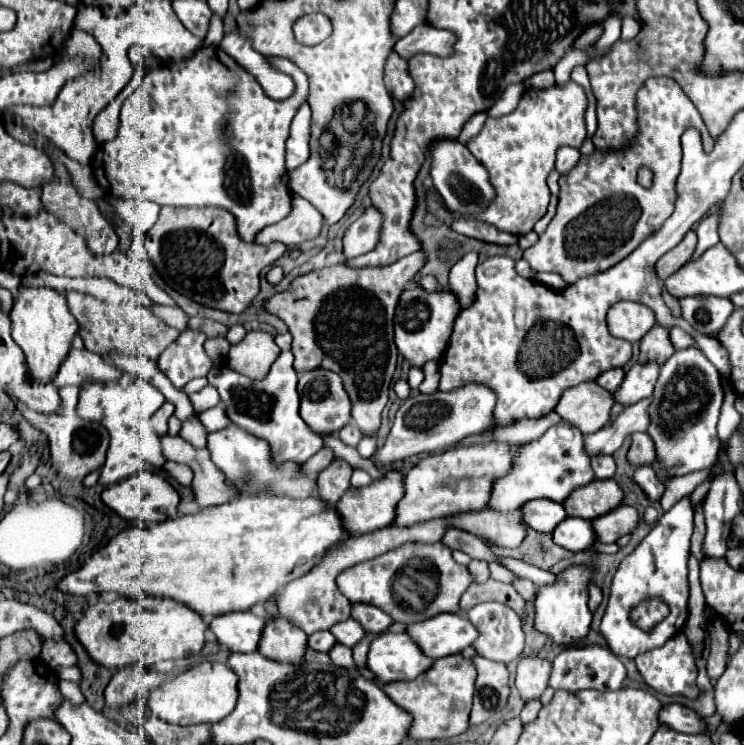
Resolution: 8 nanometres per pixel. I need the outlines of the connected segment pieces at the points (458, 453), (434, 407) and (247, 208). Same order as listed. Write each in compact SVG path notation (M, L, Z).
M487 444L487 446L461 446L449 452L419 460L405 478L405 496L397 504L395 520L391 526L415 526L431 518L441 518L473 508L485 508L493 482L507 474L511 468L509 448L511 444Z
M483 384L459 386L459 390L449 390L449 392L437 390L433 394L421 394L419 390L413 390L411 396L403 400L401 408L397 410L397 416L385 446L371 456L371 462L389 464L419 452L449 450L453 444L457 444L465 436L481 434L495 424L495 414L493 414L495 402L497 402L495 392Z
M203 46L187 60L163 62L157 70L149 72L141 88L137 88L121 108L117 138L103 142L93 158L93 174L99 186L109 196L143 198L159 206L225 208L237 218L237 230L245 242L253 242L259 230L283 220L291 210L283 144L289 136L289 124L297 108L307 100L309 84L305 72L293 62L285 58L269 60L275 70L289 74L295 80L295 94L285 100L269 98L255 76L243 70L243 66L217 46Z

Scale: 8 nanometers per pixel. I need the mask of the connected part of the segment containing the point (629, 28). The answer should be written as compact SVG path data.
M623 18L623 30L621 30L621 40L631 40L637 36L637 22L633 18Z

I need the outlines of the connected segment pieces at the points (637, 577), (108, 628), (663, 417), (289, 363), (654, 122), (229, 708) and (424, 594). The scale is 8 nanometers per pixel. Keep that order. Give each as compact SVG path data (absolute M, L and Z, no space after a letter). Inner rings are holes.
M685 496L669 512L665 512L659 518L655 528L619 564L613 576L613 582L611 582L609 604L601 620L601 634L605 636L607 646L617 656L635 658L647 650L663 646L671 636L683 630L687 622L687 614L689 614L687 610L687 600L689 600L687 560L689 560L691 534L693 534L693 508L689 502L689 496ZM651 598L659 598L661 602L665 602L669 606L669 616L663 622L659 622L655 628L643 630L631 620L631 612L635 610L635 606Z
M145 596L141 600L99 600L97 604L89 606L75 624L75 638L83 644L89 658L99 666L123 668L141 662L149 668L161 660L177 660L197 654L203 648L205 630L205 622L191 608L169 598Z
M677 350L663 366L653 392L653 404L649 408L651 424L649 436L655 442L657 458L671 476L681 476L693 470L711 468L717 460L719 438L717 420L723 404L721 376L717 368L697 350Z
M283 352L271 366L269 374L263 380L251 380L227 366L213 366L207 374L211 386L217 388L221 402L229 420L243 430L265 438L271 444L273 456L281 460L307 460L319 452L325 442L317 436L299 416L299 394L297 394L297 374L293 370L293 354Z
M649 78L639 94L637 94L637 134L621 150L595 150L589 156L581 156L577 166L571 170L571 174L563 174L559 178L559 204L557 204L557 214L549 222L547 230L539 236L537 244L527 248L523 252L523 258L531 264L535 272L557 272L561 274L569 284L577 282L583 276L591 276L595 272L607 270L621 262L625 256L629 256L645 238L655 234L665 220L673 214L675 210L675 184L679 176L679 166L681 166L681 134L685 128L697 128L701 138L703 138L703 148L705 152L713 150L713 138L709 136L701 114L697 108L691 104L691 100L685 96L685 92L679 88L679 84L671 78ZM639 168L649 168L653 172L653 184L651 188L643 188L637 182L637 172Z
M203 662L187 672L179 674L173 680L163 682L163 686L155 688L147 701L147 706L153 716L179 726L201 724L201 722L219 722L227 714L233 712L237 702L237 676L227 664L219 662Z
M407 542L401 548L389 550L389 554L343 570L337 578L337 586L349 602L373 604L403 624L413 624L441 612L457 612L459 598L471 584L473 574L467 566L457 564L451 556L451 548L441 542Z

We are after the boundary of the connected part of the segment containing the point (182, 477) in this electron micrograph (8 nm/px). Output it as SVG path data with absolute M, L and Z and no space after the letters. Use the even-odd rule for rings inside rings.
M167 461L163 469L183 486L189 486L193 480L193 472L187 465Z

